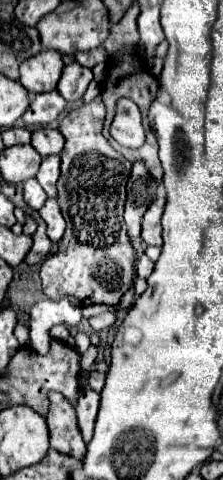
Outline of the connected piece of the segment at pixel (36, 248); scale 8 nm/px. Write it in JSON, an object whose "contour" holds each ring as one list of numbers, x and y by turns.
{"contour":[[23,205,23,209,25,211,29,211,31,215,35,215,37,219,39,219,39,229,37,229,37,233,33,235,33,247,31,247,31,251,27,253,27,257,25,257,25,263,29,263,29,265,35,265,35,263,41,263,49,253,51,253,51,239,47,237,47,233,45,233,45,223,41,221,41,217,39,217,39,213,37,211,31,211,27,205]]}

